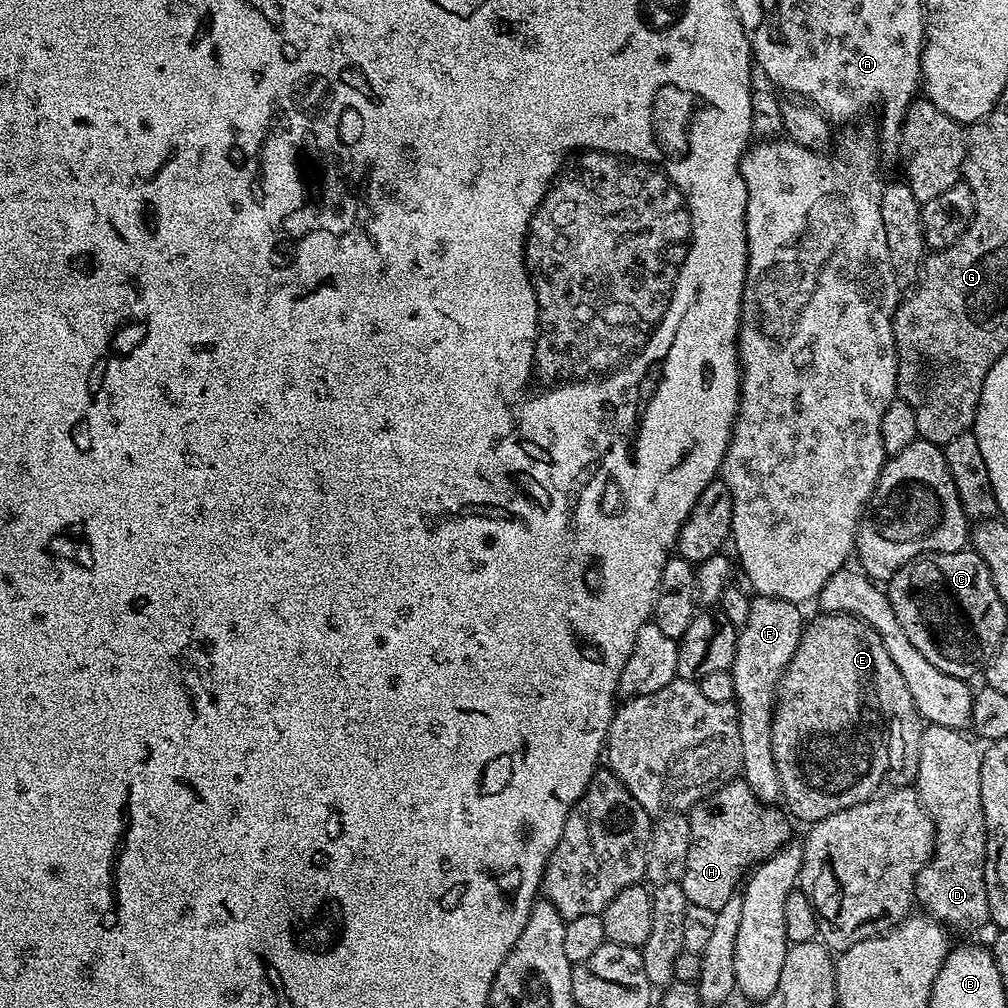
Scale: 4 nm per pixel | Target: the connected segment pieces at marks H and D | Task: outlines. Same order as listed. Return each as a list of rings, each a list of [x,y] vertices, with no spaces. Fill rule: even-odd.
[[[740,778],[733,780],[730,784],[722,785],[707,800],[696,804],[687,813],[687,817],[688,824],[692,827],[690,852],[686,854],[684,876],[678,882],[689,904],[706,906],[706,910],[715,912],[722,906],[726,906],[726,902],[730,902],[732,896],[737,895],[749,870],[755,868],[761,860],[767,860],[768,857],[773,856],[779,848],[789,843],[791,836],[788,835],[792,832],[791,826],[788,825],[789,817],[779,807],[769,806],[757,798],[754,790],[750,790],[750,786]]]
[[[928,724],[922,734],[922,742],[918,746],[918,770],[914,781],[914,791],[920,798],[920,805],[928,811],[932,825],[936,831],[936,848],[932,858],[916,879],[915,903],[920,904],[925,913],[931,916],[945,929],[957,928],[960,932],[968,932],[971,928],[980,928],[990,920],[990,902],[986,898],[986,882],[984,881],[984,863],[986,862],[986,826],[982,810],[982,766],[981,749],[976,749],[975,739],[967,740],[965,733],[959,728]]]

